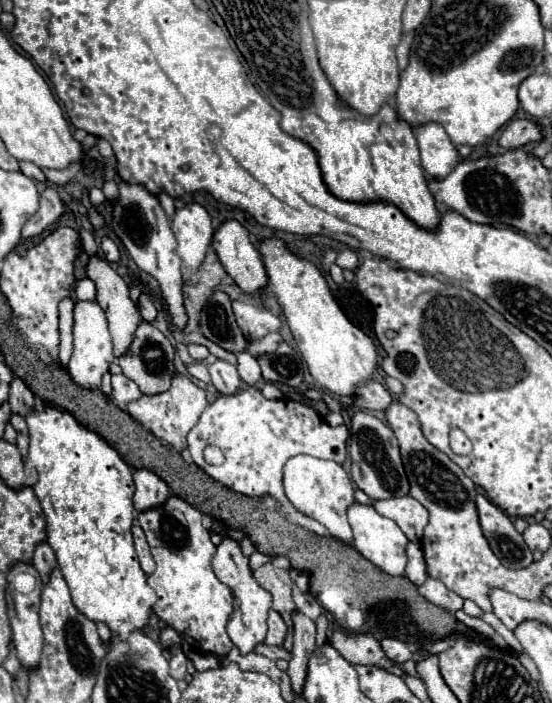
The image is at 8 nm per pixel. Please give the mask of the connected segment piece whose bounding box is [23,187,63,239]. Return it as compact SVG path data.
M47 187L41 193L41 207L39 207L39 211L31 219L27 219L27 223L23 225L23 239L43 233L61 215L63 215L63 201L61 201L59 193L53 187Z

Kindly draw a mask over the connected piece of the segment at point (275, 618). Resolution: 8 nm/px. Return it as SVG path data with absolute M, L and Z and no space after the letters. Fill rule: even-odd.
M269 611L269 629L265 635L265 645L281 645L287 633L287 625L283 623L277 611Z

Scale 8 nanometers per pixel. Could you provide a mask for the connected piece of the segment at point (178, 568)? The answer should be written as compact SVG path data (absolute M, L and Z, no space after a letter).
M171 495L165 503L141 511L139 525L145 531L151 555L157 563L155 571L147 579L147 583L157 593L157 601L153 605L155 615L167 625L175 627L183 641L195 651L205 651L215 657L227 655L233 647L225 629L233 611L233 595L231 589L221 583L211 569L215 545L211 541L209 529L205 527L203 513L177 495Z

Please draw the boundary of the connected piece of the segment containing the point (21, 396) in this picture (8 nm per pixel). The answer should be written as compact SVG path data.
M13 377L13 381L11 381L9 405L11 405L13 413L19 413L23 417L35 407L35 395L31 393L31 389L19 377Z

